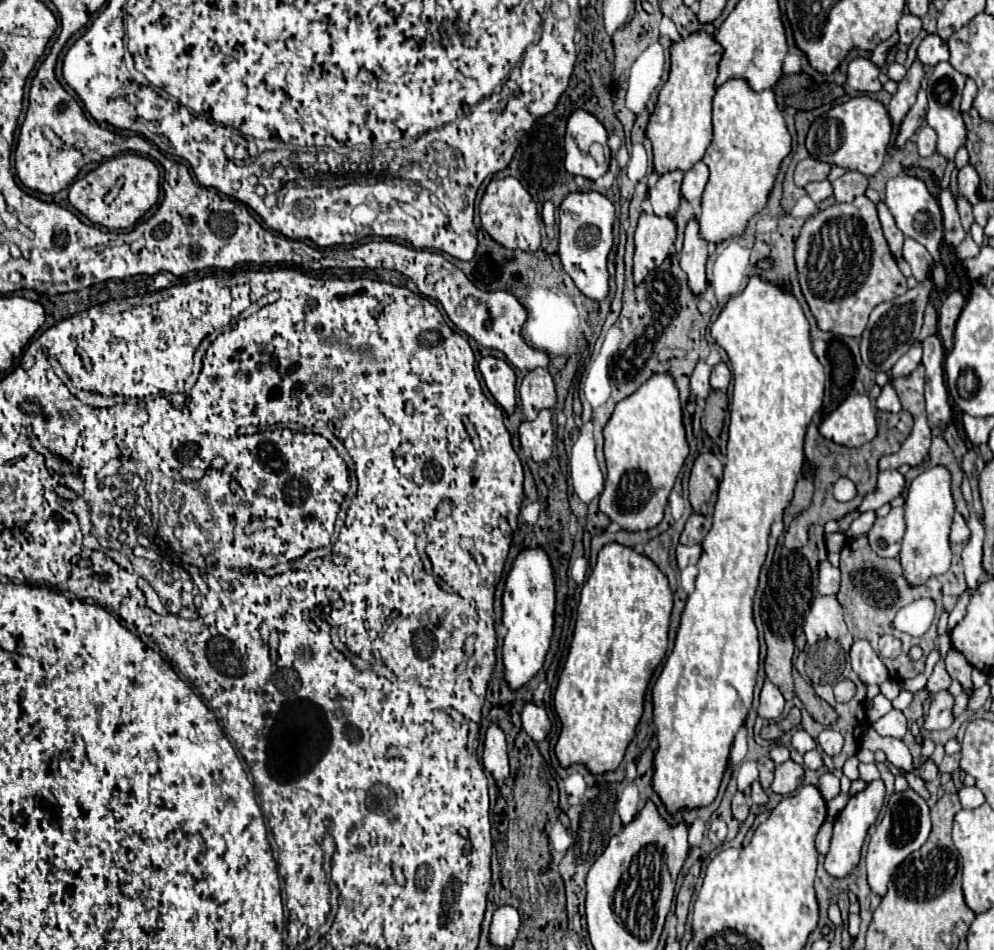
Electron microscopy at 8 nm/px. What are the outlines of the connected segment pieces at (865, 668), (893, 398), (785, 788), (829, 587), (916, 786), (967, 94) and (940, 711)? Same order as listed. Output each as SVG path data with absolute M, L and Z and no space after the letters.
M856 640L850 648L850 664L852 670L860 676L864 686L870 684L882 684L888 680L888 670L882 664L880 656L872 650L872 646L866 640Z
M888 380L888 384L882 388L880 398L876 400L876 408L878 408L878 410L886 410L886 412L900 412L900 400L898 400L898 396L896 396L890 380Z
M788 760L776 768L776 778L772 782L772 792L776 794L792 794L804 780L804 770L794 760Z
M822 560L818 564L818 592L820 594L836 594L840 588L840 570L830 564L830 560Z
M904 772L904 776L906 776L906 780L908 780L908 784L910 784L912 790L916 790L916 792L920 792L924 798L928 798L926 786L924 786L924 782L920 780L920 776L916 776L916 774L912 774L912 772Z
M972 78L966 80L966 88L964 88L964 94L962 94L962 104L960 104L960 110L962 112L968 112L972 108L972 102L976 98L976 84Z
M948 690L938 692L936 696L932 696L924 730L944 730L950 728L952 722L954 722L954 696Z

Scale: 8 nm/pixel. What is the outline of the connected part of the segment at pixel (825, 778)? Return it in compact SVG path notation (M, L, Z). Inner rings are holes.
M826 772L826 774L820 776L818 788L820 788L824 800L832 800L832 798L836 798L836 796L840 794L840 780L838 780L834 774Z

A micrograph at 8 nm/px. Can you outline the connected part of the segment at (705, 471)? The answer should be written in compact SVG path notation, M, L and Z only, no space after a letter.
M702 452L696 458L690 474L690 504L696 514L712 516L722 472L724 464L712 452Z

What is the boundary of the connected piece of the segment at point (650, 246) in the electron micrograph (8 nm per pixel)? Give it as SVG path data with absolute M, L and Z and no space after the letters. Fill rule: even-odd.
M642 212L634 234L634 282L640 284L650 270L658 268L670 254L676 240L676 222L670 216Z

